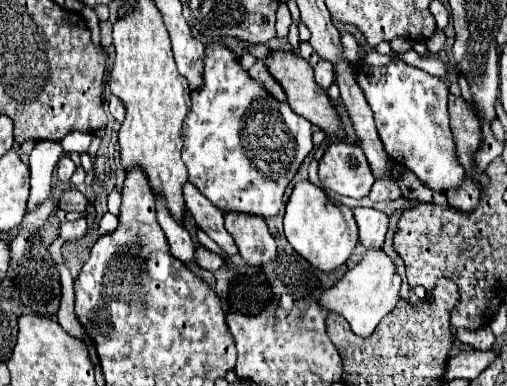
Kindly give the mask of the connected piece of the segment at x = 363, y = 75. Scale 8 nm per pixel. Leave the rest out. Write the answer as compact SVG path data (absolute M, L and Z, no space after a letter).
M362 46L358 48L358 58L360 60L354 64L354 78L374 112L376 130L386 154L394 162L412 170L436 192L446 192L448 188L458 186L464 178L464 168L460 168L456 160L448 120L448 86L440 78L402 62L396 52L390 52L392 60L380 68L372 68L364 62L366 50Z

